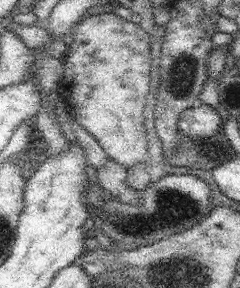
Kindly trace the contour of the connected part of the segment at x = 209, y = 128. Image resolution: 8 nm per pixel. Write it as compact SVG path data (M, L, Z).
M197 103L180 113L178 131L180 135L188 138L211 137L217 134L220 126L223 126L222 117L208 104Z

